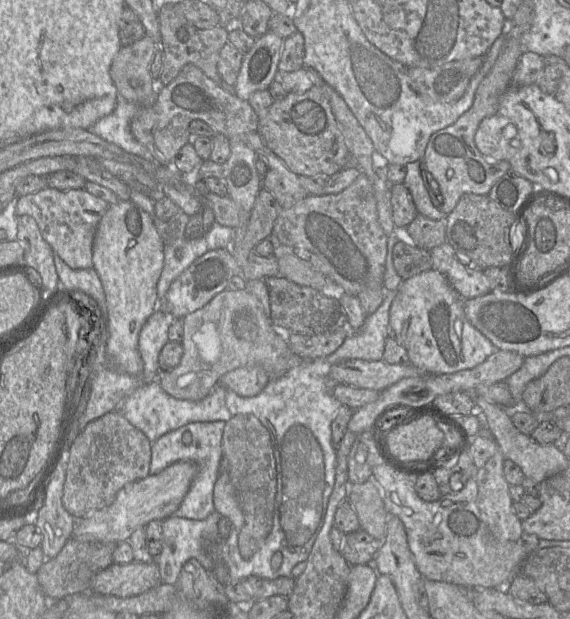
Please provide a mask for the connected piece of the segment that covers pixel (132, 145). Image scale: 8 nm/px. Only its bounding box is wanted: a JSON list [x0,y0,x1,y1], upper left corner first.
[91,93,154,161]

